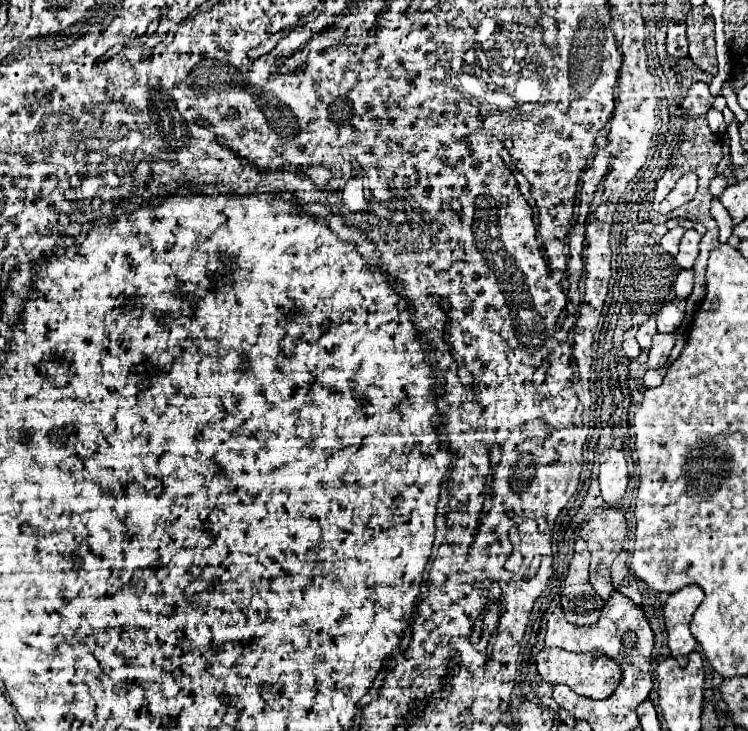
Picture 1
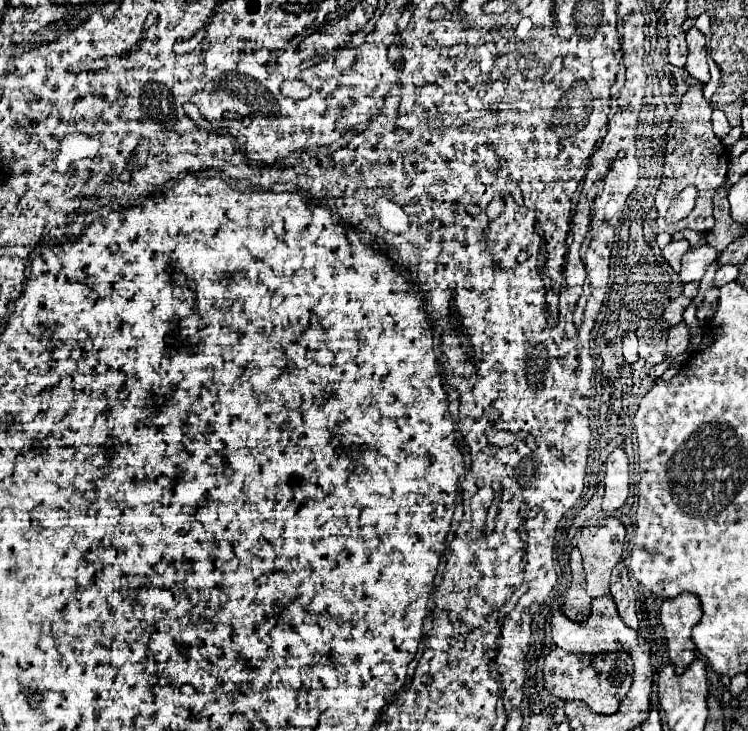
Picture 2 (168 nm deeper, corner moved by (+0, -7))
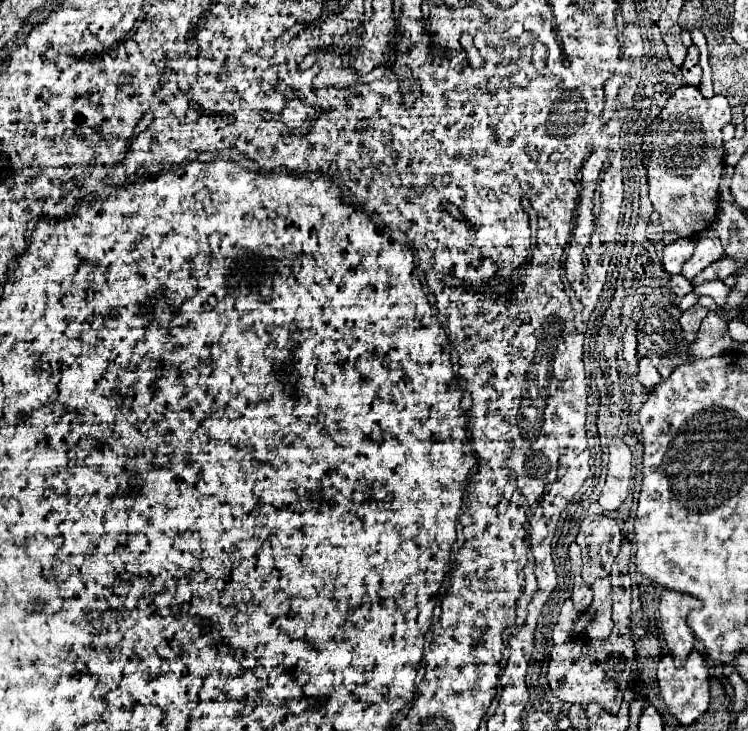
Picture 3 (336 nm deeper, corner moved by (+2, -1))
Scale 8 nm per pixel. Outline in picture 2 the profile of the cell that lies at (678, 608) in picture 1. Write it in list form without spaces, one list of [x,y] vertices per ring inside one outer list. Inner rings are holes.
[[[682,593],[672,599],[664,599],[660,607],[660,621],[666,631],[668,651],[676,673],[682,673],[686,665],[696,659],[696,645],[692,643],[690,631],[700,621],[702,609],[696,595]]]

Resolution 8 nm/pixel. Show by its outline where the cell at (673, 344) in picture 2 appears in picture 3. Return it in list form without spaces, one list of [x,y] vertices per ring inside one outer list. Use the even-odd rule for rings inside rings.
[[[694,305],[694,307],[690,307],[688,311],[682,313],[680,325],[682,325],[684,339],[686,339],[688,343],[692,343],[692,341],[696,339],[696,333],[698,333],[700,323],[702,323],[702,319],[706,317],[706,313],[708,313],[708,309],[702,307],[702,305]]]

